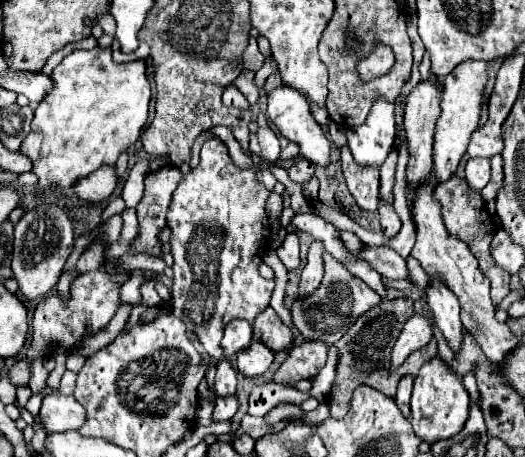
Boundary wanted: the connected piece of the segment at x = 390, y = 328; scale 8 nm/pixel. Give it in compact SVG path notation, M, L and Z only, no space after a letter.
M399 296L393 300L385 298L371 312L367 312L365 316L359 316L359 320L335 344L341 352L341 362L337 366L337 376L335 376L337 390L333 390L331 398L329 398L333 418L343 418L349 412L351 392L361 384L369 384L369 386L385 392L387 396L395 396L395 388L397 388L399 380L393 378L393 376L397 376L395 372L389 372L389 360L391 360L389 354L391 354L391 348L409 316L413 316L413 300L411 298L405 298L405 296Z

